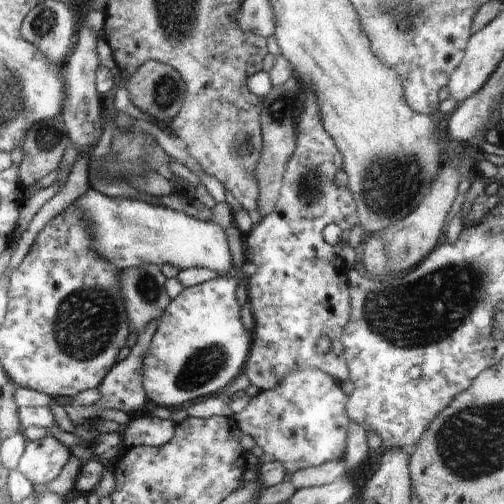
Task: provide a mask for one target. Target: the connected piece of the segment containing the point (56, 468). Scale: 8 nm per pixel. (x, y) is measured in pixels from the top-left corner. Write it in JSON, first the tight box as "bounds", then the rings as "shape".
{"bounds":[17,435,68,488],"shape":[[[51,435],[27,441],[17,469],[35,488],[43,488],[60,474],[68,460],[68,448]]]}

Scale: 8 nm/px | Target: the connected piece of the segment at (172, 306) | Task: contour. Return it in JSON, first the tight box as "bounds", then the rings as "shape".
{"bounds":[142,276,252,408],"shape":[[[218,276],[202,284],[183,287],[159,318],[157,329],[143,360],[142,384],[151,405],[180,408],[198,401],[230,384],[244,370],[251,344],[252,331],[246,330],[240,319],[241,306],[236,301],[237,276]]]}

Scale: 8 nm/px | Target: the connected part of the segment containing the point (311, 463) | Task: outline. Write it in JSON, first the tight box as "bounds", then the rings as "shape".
{"bounds":[232,367,350,473],"shape":[[[306,367],[289,372],[275,389],[260,391],[246,408],[232,414],[232,419],[238,423],[240,431],[256,441],[260,464],[279,460],[286,472],[295,473],[300,469],[320,466],[345,454],[347,426],[350,422],[346,409],[348,397],[342,391],[341,383],[323,372]]]}

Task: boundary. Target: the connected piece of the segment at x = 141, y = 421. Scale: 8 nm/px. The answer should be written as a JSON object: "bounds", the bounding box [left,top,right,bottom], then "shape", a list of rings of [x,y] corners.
{"bounds":[122,412,175,448],"shape":[[[145,412],[133,417],[126,426],[122,445],[126,448],[148,445],[151,448],[161,447],[172,440],[175,433],[175,423],[170,419],[160,419]]]}

